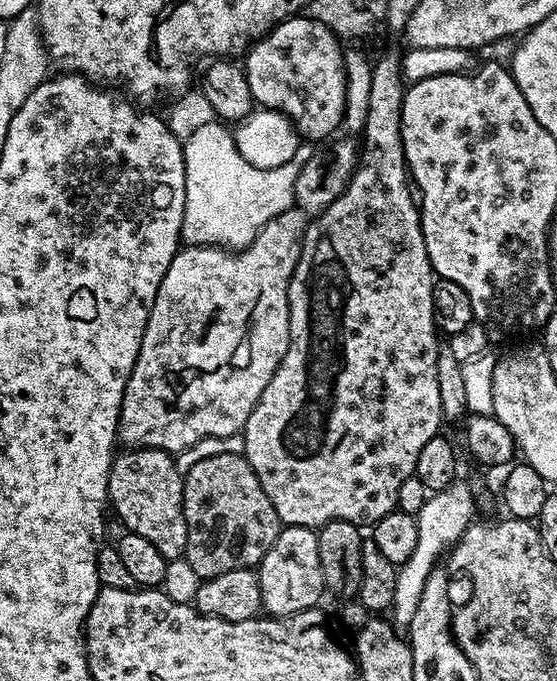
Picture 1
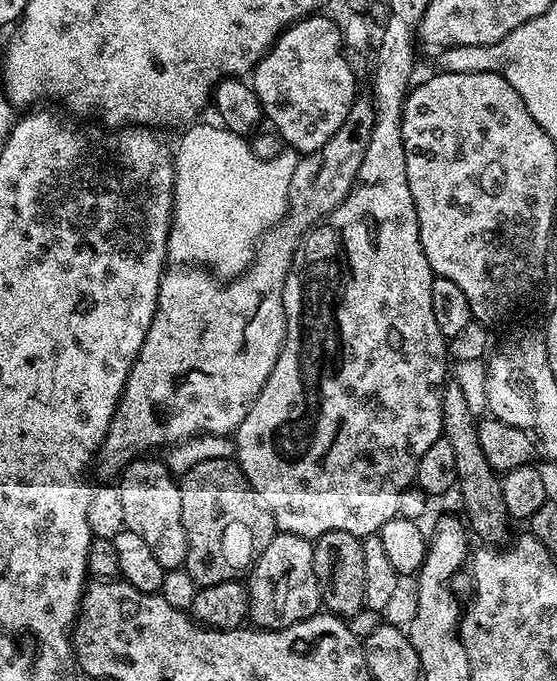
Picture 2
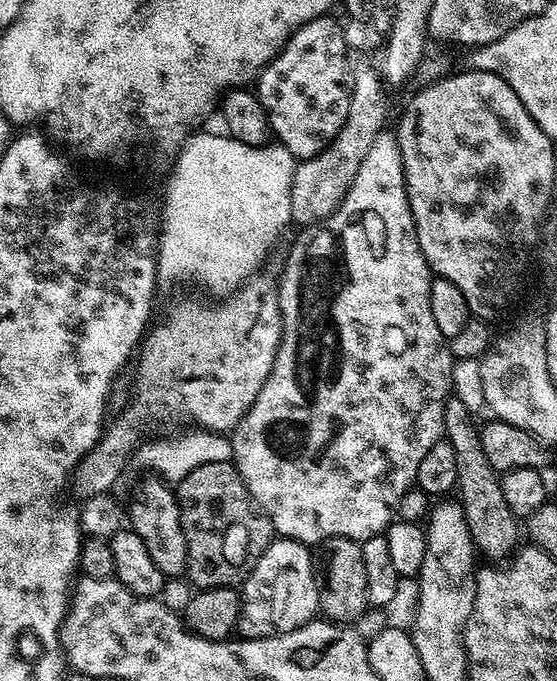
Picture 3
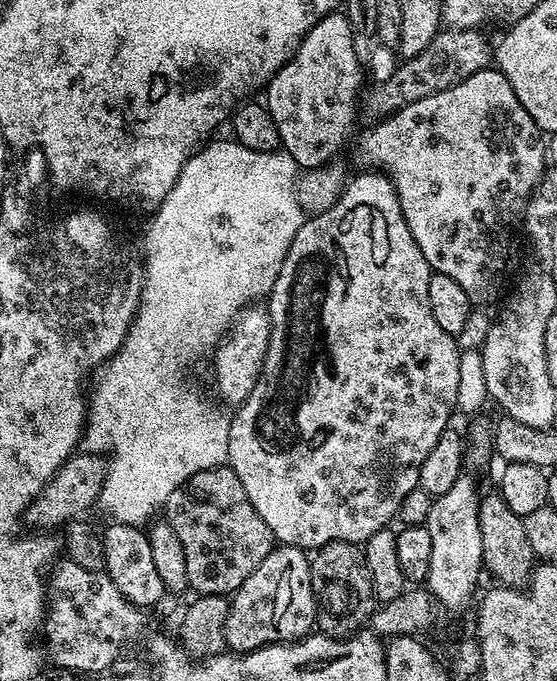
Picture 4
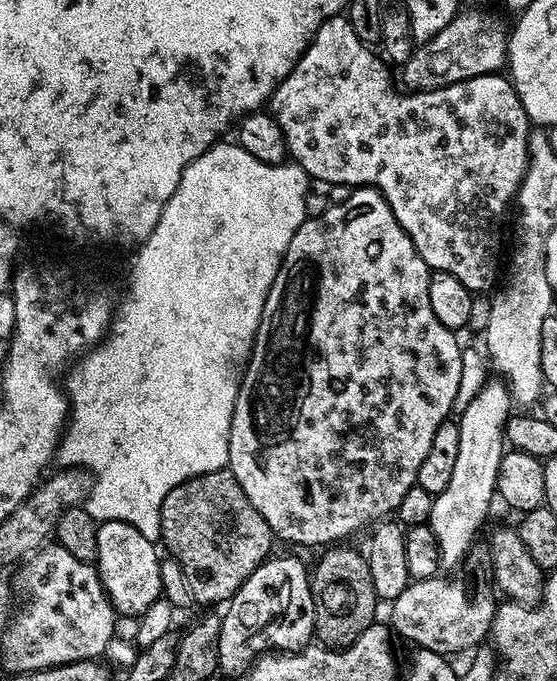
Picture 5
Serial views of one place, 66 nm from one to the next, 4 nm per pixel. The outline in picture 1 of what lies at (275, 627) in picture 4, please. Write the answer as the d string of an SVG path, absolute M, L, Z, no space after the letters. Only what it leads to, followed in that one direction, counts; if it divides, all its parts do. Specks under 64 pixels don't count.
M289 524L281 527L278 538L259 562L262 608L269 617L293 616L317 607L326 589L324 567L318 550L318 535L311 528Z

